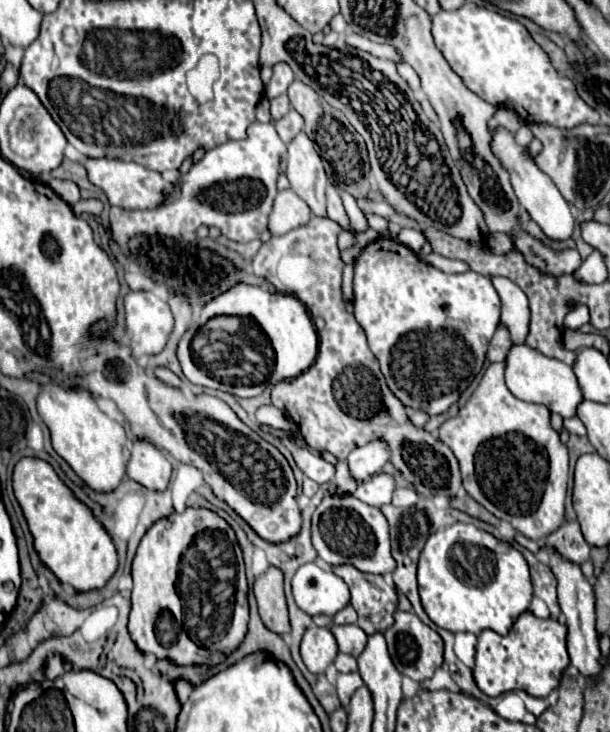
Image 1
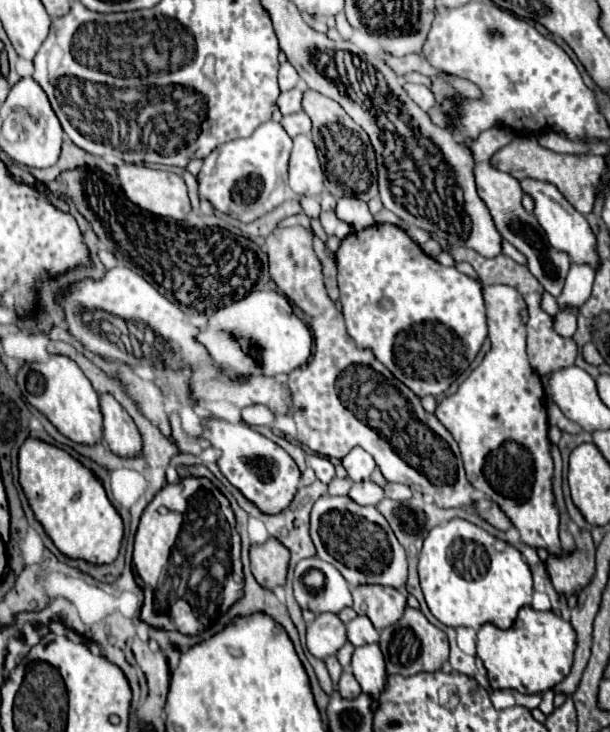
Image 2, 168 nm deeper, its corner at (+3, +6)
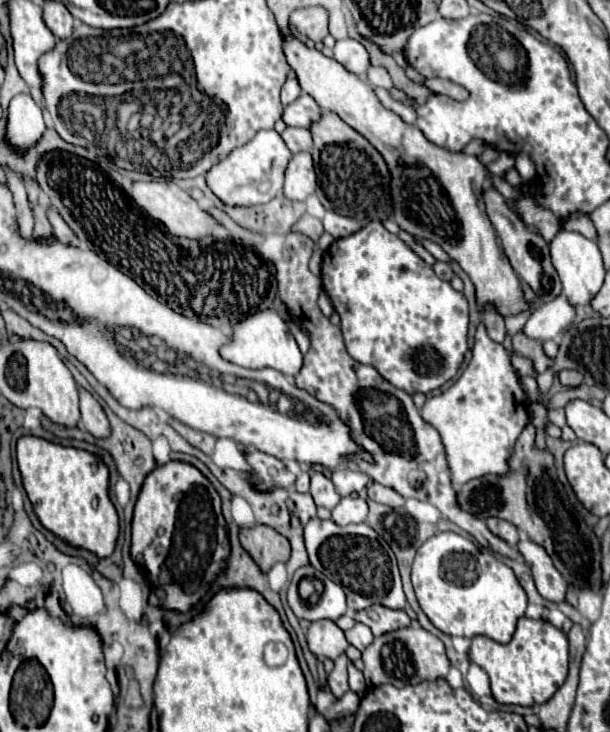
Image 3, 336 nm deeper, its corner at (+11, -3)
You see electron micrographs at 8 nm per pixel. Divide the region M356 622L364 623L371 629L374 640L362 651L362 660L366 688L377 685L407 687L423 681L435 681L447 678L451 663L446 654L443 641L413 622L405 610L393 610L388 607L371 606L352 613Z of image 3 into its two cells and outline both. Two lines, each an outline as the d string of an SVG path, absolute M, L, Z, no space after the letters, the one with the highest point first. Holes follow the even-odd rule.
M371 606L352 613L356 622L364 623L371 629L374 638L397 629L404 629L413 624L405 610L393 610L388 607Z
M415 622L404 629L374 638L373 643L362 651L362 660L366 688L384 684L398 688L415 686L423 681L447 678L451 668L443 641Z

